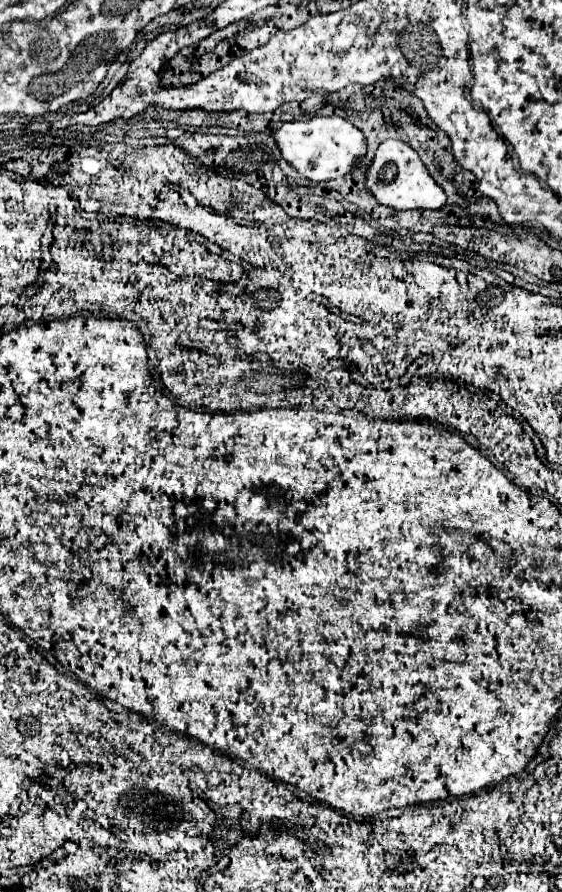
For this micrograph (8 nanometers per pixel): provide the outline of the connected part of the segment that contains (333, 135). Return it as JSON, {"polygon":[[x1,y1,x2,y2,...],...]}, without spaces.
{"polygon":[[315,117,311,121,283,123,275,133,275,141,285,161,289,161,297,173,313,183,343,177,357,169,367,155,367,141,363,133,343,117]]}

